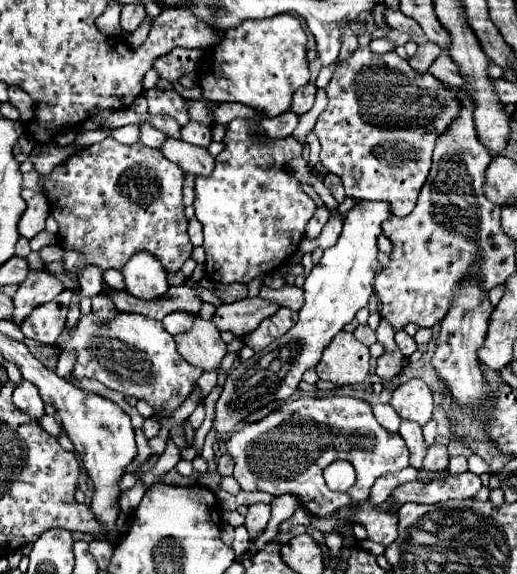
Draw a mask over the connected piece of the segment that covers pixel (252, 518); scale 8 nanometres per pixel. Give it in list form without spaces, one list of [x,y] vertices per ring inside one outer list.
[[[267,503],[251,505],[249,513],[247,513],[247,519],[245,519],[245,527],[249,529],[249,535],[251,537],[261,535],[267,529],[269,517],[271,517],[271,507]]]

